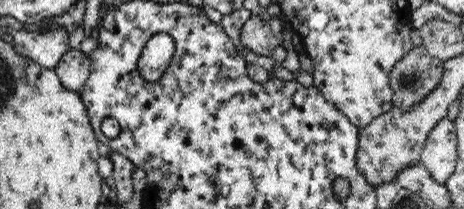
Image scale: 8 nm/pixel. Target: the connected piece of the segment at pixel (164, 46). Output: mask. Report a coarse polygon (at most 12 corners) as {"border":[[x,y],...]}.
{"border":[[165,33],[143,48],[137,72],[154,83],[165,74],[175,41]]}

